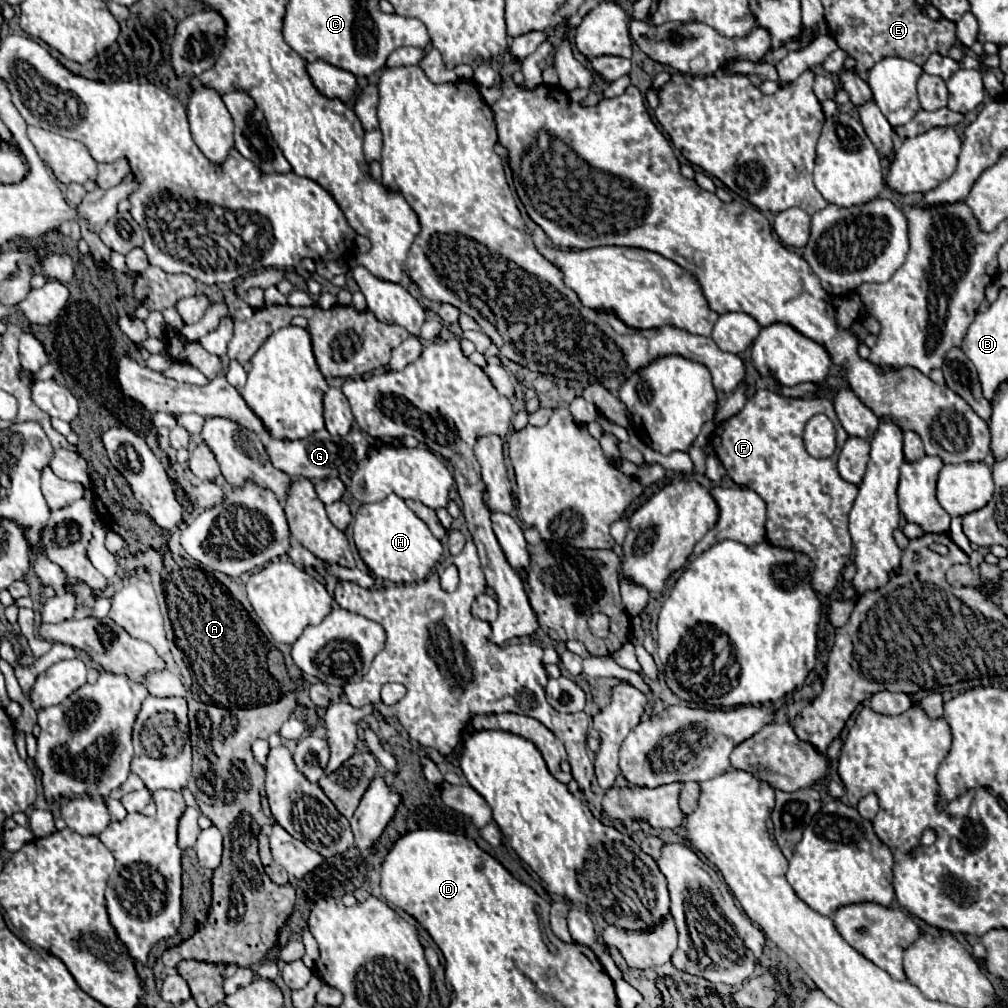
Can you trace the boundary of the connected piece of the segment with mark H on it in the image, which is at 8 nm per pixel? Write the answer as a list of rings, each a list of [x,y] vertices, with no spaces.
[[[396,494],[358,508],[354,518],[354,544],[370,572],[376,578],[394,584],[412,584],[426,578],[442,556],[440,540],[434,538],[430,528]]]

